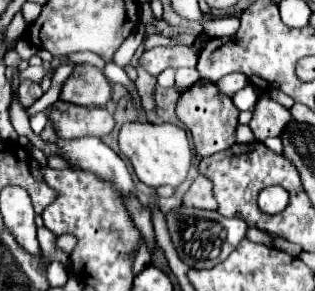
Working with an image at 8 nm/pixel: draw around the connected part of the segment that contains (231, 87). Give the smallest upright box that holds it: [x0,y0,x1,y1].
[216,73,248,97]

